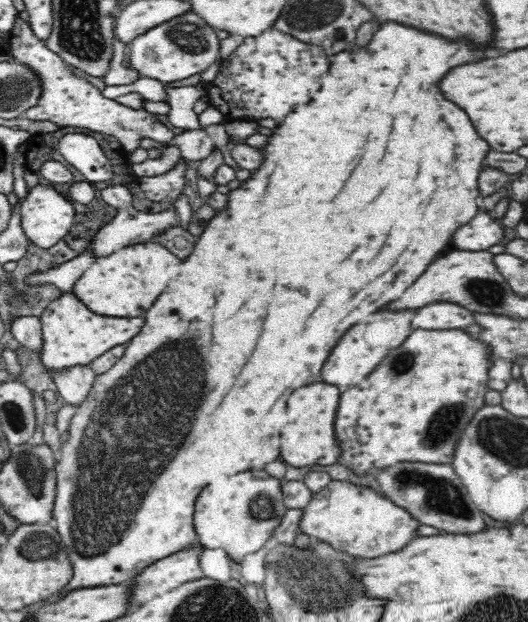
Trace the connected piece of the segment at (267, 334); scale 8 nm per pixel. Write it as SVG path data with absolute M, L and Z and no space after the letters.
M387 23L383 25L371 39L371 43L365 47L365 49L356 49L351 53L351 56L345 61L339 61L337 64L330 65L330 75L326 79L326 83L323 88L318 92L318 95L313 101L308 104L301 106L297 111L290 113L287 117L283 119L277 119L279 124L274 128L275 133L269 137L269 142L263 147L264 152L264 164L253 171L251 177L241 183L240 187L235 190L231 190L228 193L228 204L222 212L215 214L209 220L209 223L205 226L205 231L198 237L195 247L193 248L193 253L183 261L183 271L181 271L181 283L175 285L175 289L165 289L165 293L161 293L161 297L155 301L155 305L149 309L149 313L145 313L143 316L146 319L144 326L141 331L128 341L123 354L117 360L117 363L113 365L109 371L104 374L98 375L95 378L93 387L86 397L86 401L80 403L75 407L73 411L74 418L71 420L68 429L68 436L65 441L62 441L62 449L58 453L57 463L55 466L56 479L57 479L57 494L54 501L54 507L52 512L53 525L56 526L59 535L61 535L61 541L69 553L69 559L73 564L73 579L67 584L65 589L62 589L59 594L67 593L69 590L81 589L81 588L94 588L106 585L117 585L126 583L132 577L139 575L145 568L148 568L151 564L159 561L160 559L172 556L174 553L183 551L184 549L190 548L198 544L197 532L193 525L193 513L195 505L195 497L201 493L201 489L207 489L209 485L217 485L219 481L227 481L229 477L237 475L237 473L245 473L245 471L250 471L251 467L259 467L262 469L261 465L267 465L269 461L275 461L282 458L281 455L281 442L274 442L275 437L279 437L277 433L281 433L281 425L283 421L279 417L283 417L283 409L285 409L285 401L289 401L291 393L297 389L297 387L305 387L309 383L317 383L317 381L323 381L321 379L321 367L323 363L327 361L331 349L337 345L337 341L345 335L349 335L349 329L353 329L353 325L359 325L359 321L363 317L369 317L371 313L375 313L379 307L387 305L389 301L395 301L397 297L401 297L401 293L429 267L429 263L433 259L437 259L451 243L451 235L455 233L457 227L465 225L467 221L471 221L477 213L479 213L479 207L477 207L477 197L479 197L479 190L477 190L477 177L481 173L483 166L483 155L489 153L489 145L477 135L475 127L471 125L467 113L463 109L459 109L457 105L445 101L443 93L439 91L439 81L441 77L455 65L463 65L467 61L477 61L483 57L487 49L477 49L477 47L471 47L467 45L465 41L457 41L457 43L449 43L441 37L435 37L435 35L429 35L429 33L421 33L413 27L405 27L405 25L397 25L397 23Z

